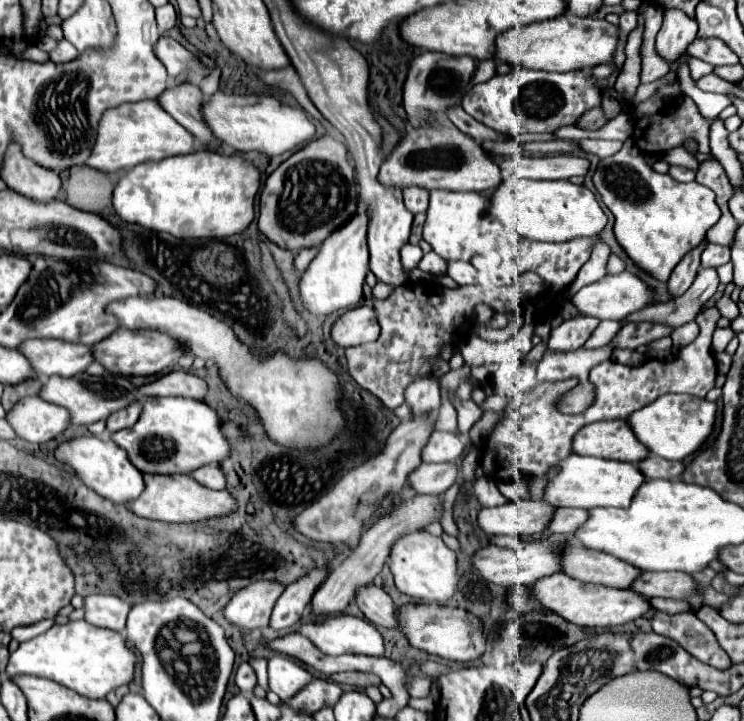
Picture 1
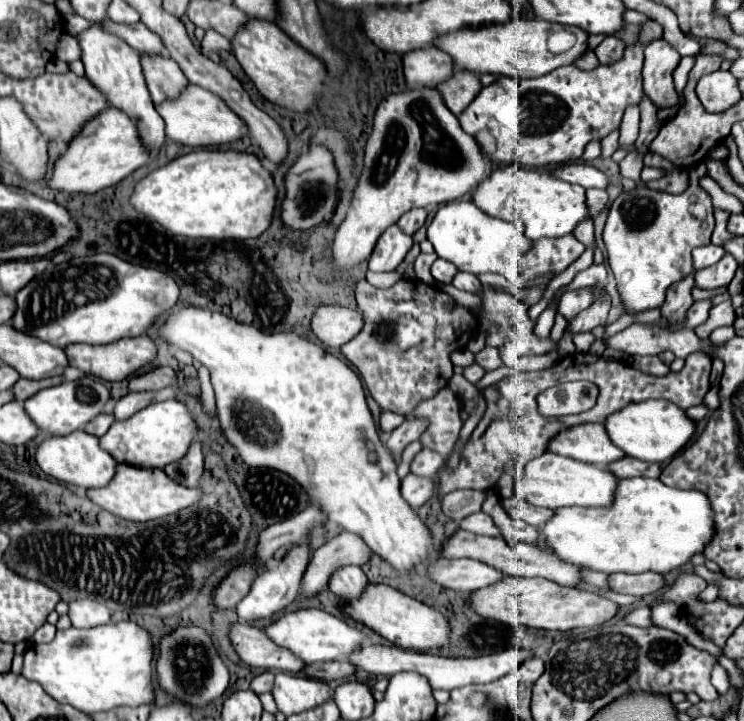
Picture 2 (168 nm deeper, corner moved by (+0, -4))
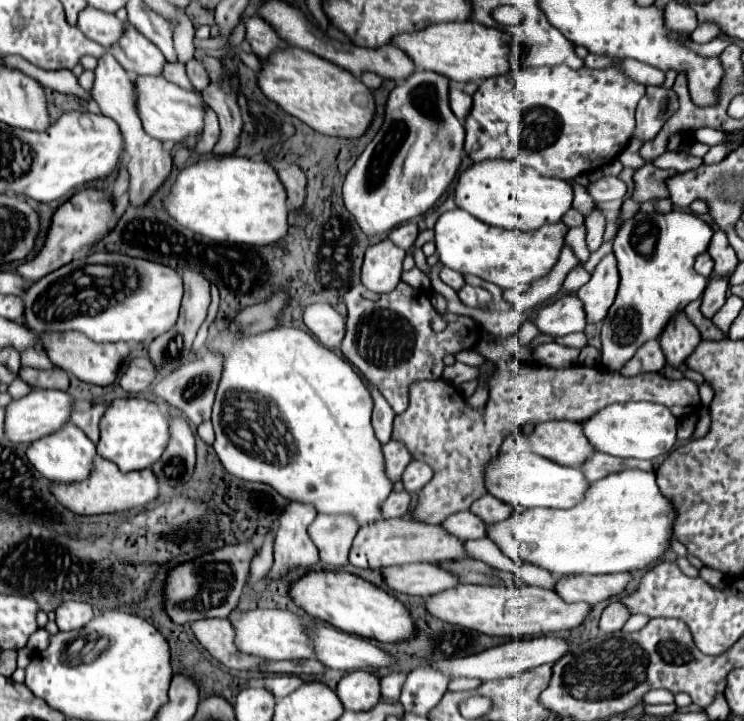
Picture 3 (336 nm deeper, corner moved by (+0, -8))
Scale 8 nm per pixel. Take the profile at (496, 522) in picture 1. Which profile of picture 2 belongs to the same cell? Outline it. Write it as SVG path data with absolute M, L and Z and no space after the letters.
M475 512L465 516L459 526L463 530L469 530L473 534L483 534L483 536L499 536L499 528L493 524L491 516L487 516L485 512Z

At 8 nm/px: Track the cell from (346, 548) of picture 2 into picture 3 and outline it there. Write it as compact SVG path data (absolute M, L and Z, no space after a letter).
M385 520L385 524L369 524L365 528L359 528L351 552L349 562L357 568L385 568L395 564L409 564L409 562L457 562L457 560L475 560L467 550L465 542L453 534L449 534L441 526L433 524L421 524L411 520Z

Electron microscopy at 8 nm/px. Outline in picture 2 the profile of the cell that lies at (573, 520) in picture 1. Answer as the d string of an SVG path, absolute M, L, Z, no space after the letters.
M501 498L501 506L507 510L507 514L515 520L523 520L535 528L541 528L551 516L553 516L553 510L547 510L547 508L537 508L521 498Z

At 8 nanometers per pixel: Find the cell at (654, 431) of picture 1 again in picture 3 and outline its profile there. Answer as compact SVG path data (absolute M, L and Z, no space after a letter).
M629 402L629 404L611 404L597 412L597 416L583 422L583 430L589 442L597 452L605 452L619 458L639 458L655 460L667 454L677 442L677 418L669 408L653 402Z

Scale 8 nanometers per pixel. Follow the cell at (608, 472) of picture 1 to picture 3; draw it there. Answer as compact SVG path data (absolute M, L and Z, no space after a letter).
M507 452L503 456L493 458L485 468L485 484L489 494L495 498L521 508L573 508L583 502L589 480L583 476L579 468L561 466L553 460L547 460L539 454L513 454Z

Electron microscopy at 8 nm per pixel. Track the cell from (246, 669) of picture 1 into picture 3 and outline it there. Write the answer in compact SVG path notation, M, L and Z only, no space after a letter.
M265 676L263 678L263 686L279 700L283 696L287 696L293 688L301 686L301 678L297 676Z

